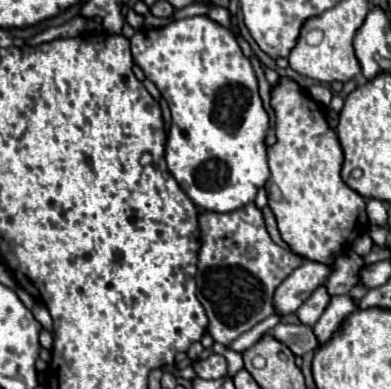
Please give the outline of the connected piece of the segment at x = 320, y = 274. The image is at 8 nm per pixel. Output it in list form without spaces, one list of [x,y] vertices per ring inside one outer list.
[[[302,262],[274,292],[274,312],[286,316],[296,312],[302,302],[330,276],[332,268],[318,262]]]

